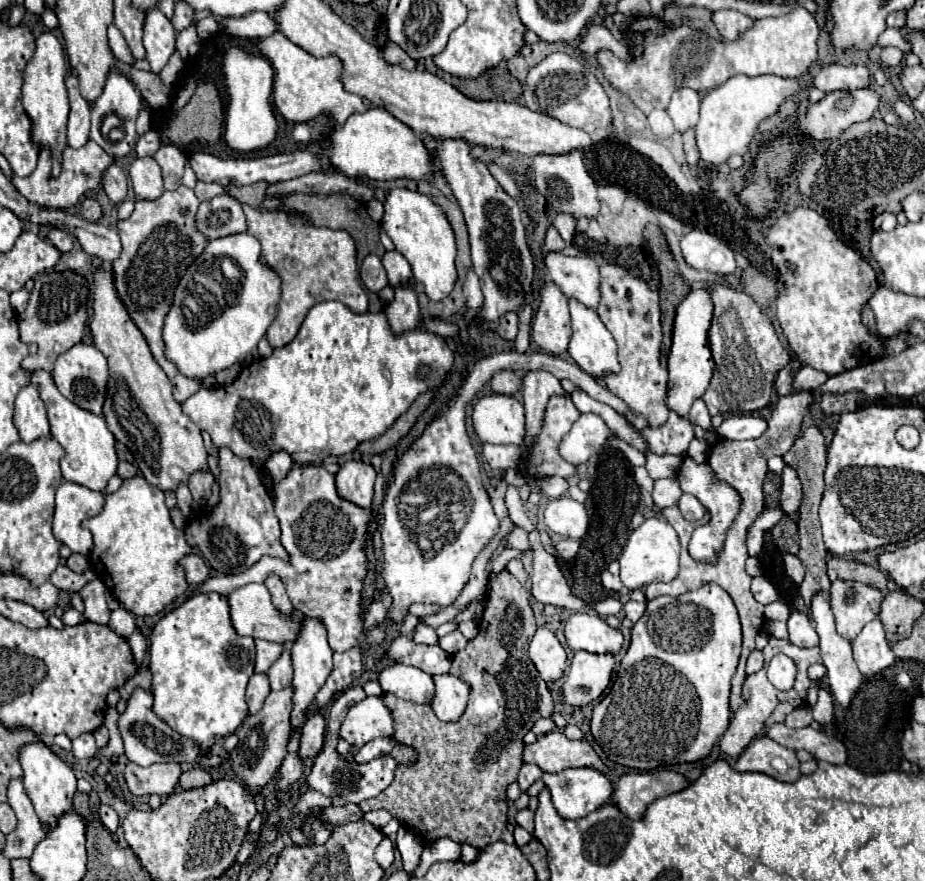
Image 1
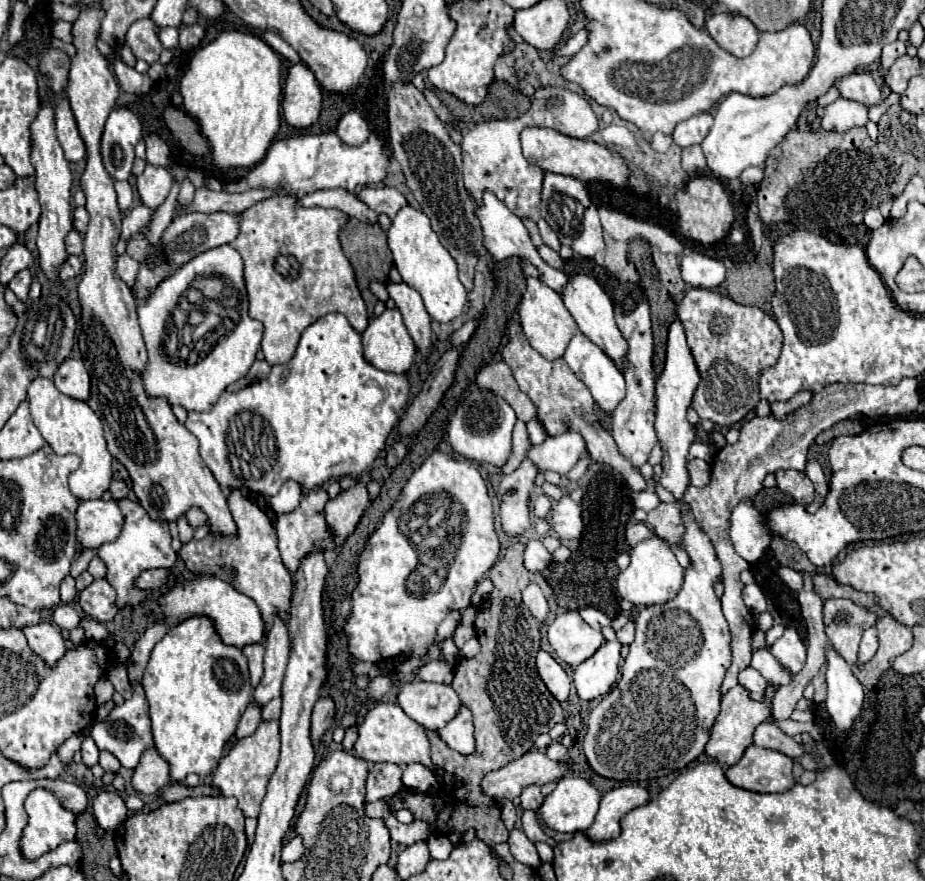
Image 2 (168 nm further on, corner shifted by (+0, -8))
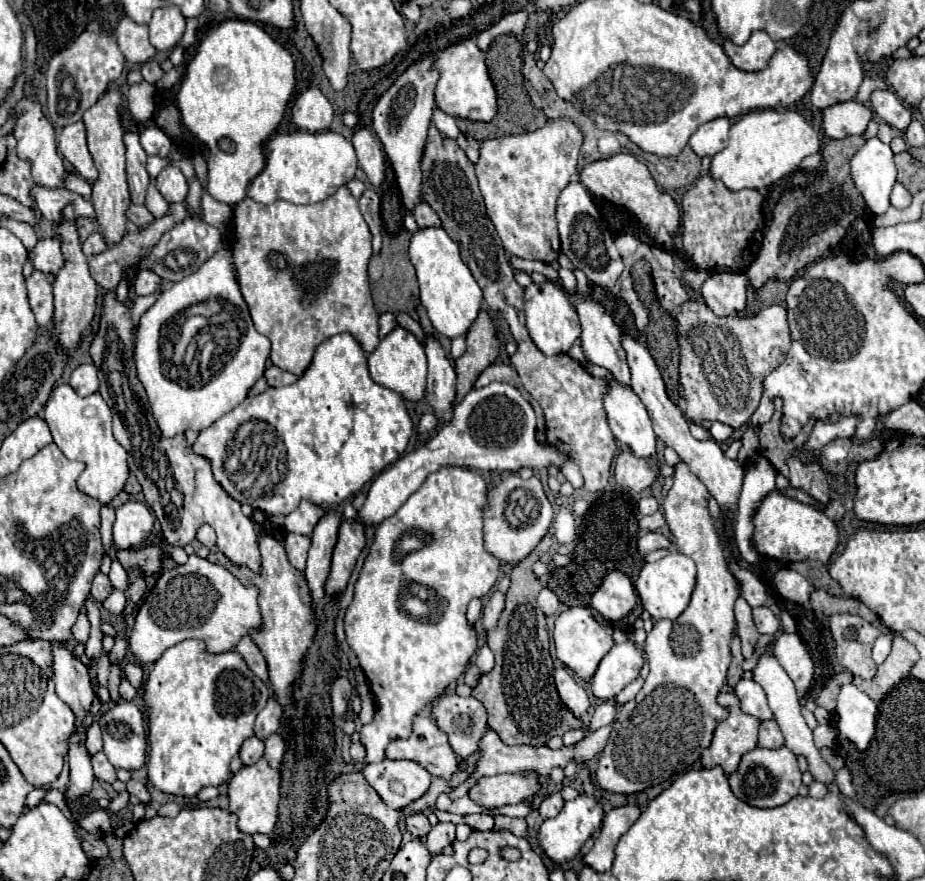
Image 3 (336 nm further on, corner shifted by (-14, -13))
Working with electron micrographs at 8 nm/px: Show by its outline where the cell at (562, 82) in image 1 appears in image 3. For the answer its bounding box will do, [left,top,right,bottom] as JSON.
[476,119,582,263]

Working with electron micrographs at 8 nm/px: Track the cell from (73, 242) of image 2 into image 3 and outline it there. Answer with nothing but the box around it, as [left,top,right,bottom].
[82,231,108,257]

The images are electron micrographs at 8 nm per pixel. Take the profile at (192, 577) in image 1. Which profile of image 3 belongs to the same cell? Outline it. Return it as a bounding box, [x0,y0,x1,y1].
[128,577,146,603]

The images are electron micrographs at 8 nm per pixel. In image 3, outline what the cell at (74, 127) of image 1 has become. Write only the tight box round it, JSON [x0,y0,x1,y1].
[58,121,98,183]

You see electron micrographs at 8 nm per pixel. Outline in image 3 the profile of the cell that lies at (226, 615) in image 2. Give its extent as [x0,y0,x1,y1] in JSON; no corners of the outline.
[128,555,262,665]

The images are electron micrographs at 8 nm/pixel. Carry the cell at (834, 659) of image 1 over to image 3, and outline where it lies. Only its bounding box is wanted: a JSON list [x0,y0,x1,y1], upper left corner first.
[836,683,876,751]

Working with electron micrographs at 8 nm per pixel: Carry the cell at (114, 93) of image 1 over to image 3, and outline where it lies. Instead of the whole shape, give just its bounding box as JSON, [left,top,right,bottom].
[124,133,150,205]

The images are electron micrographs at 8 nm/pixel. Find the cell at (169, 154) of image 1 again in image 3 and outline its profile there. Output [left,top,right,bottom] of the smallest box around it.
[140,127,172,157]

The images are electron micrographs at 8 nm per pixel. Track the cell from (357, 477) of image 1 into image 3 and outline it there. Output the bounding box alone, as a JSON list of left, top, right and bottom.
[324,521,366,597]

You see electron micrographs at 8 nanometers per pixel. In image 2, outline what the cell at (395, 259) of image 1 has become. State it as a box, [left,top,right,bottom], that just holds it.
[386,282,430,354]

